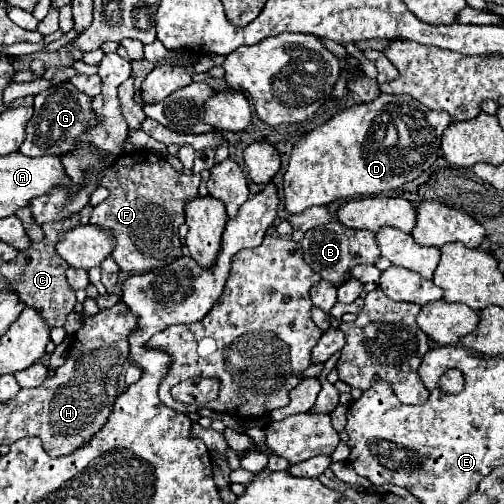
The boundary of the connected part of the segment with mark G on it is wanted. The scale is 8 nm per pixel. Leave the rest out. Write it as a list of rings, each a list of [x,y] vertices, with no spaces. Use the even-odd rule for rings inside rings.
[[[69,81],[61,85],[53,85],[41,91],[39,95],[35,95],[35,103],[33,103],[35,113],[33,113],[33,119],[29,119],[25,127],[27,137],[19,151],[29,157],[65,155],[69,151],[75,151],[79,135],[83,135],[83,131],[87,131],[89,127],[97,125],[97,117],[91,109],[91,101],[93,99],[89,95],[85,95],[83,91],[77,91],[77,87],[73,87],[73,83]]]

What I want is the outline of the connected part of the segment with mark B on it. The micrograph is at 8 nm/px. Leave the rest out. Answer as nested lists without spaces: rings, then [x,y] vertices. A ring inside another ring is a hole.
[[[331,221],[327,225],[315,227],[311,231],[305,233],[305,237],[301,239],[301,253],[305,263],[321,275],[321,279],[325,279],[327,283],[333,285],[341,285],[347,279],[351,279],[349,271],[355,265],[365,265],[365,263],[377,263],[381,259],[375,235],[371,231],[357,231],[357,229],[347,229],[345,225],[341,225],[339,221]]]

